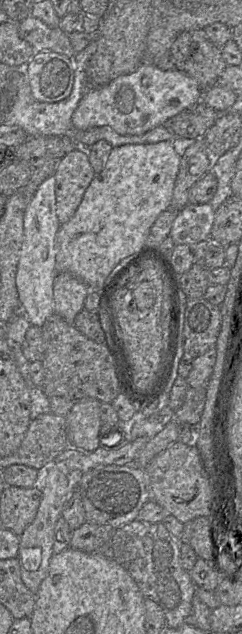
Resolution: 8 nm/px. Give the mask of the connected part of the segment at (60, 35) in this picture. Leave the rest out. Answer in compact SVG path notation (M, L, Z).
M28 16L19 23L19 34L35 52L52 51L74 58L69 35L60 27L50 27L40 19Z

